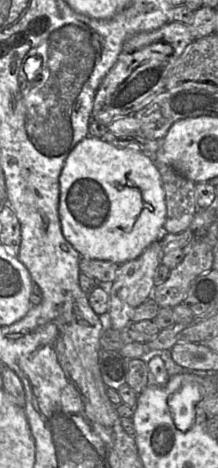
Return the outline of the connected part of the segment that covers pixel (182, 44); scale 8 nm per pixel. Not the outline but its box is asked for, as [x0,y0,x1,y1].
[92,21,194,125]

